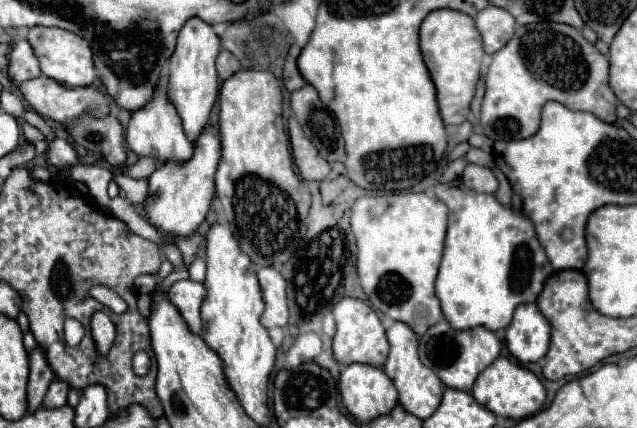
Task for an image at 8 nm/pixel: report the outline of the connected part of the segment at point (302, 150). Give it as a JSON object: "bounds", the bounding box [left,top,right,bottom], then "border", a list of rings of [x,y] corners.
{"bounds":[288,119,330,181],"border":[[[288,119],[288,133],[290,133],[290,145],[292,145],[292,157],[294,163],[306,181],[320,181],[330,173],[330,165],[318,157],[318,149],[306,141],[306,135],[302,133],[302,127],[298,125],[296,119]]]}

